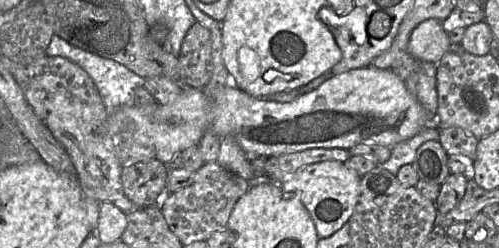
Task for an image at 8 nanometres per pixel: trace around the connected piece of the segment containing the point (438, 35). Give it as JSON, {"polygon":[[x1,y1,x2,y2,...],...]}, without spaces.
{"polygon":[[427,19,418,24,411,33,407,51,421,62,437,64,450,47,448,34,441,21]]}

